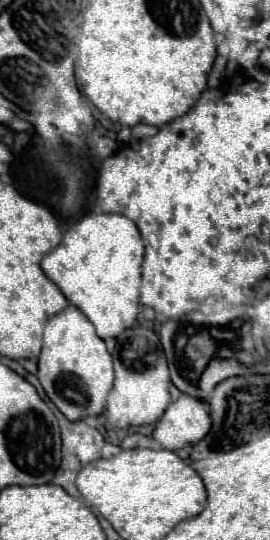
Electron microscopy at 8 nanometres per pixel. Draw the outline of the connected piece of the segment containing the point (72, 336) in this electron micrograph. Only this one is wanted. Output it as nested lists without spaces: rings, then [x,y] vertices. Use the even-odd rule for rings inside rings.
[[[66,306],[62,312],[46,320],[36,376],[46,396],[68,420],[84,420],[104,412],[106,396],[114,384],[112,356],[96,336],[94,326],[74,306]]]

